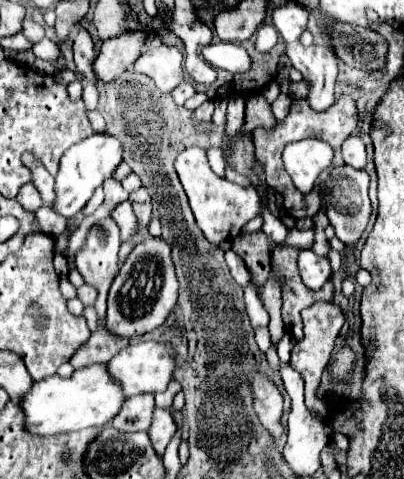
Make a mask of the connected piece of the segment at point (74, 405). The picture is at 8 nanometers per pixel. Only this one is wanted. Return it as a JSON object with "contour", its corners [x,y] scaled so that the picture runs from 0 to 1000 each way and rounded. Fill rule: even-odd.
{"contour":[[[233,758],[228,766],[188,770],[178,787],[149,791],[129,783],[79,804],[74,820],[50,841],[50,854],[64,862],[64,891],[89,908],[134,908],[163,900],[193,900],[213,891],[257,891],[282,875],[307,841],[307,820],[297,816],[297,800],[277,800],[277,783],[267,783],[262,758]]]}

